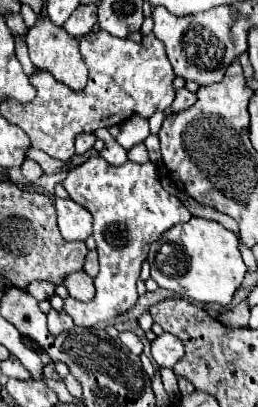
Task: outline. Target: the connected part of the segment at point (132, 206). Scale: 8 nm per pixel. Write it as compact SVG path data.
M94 156L68 172L64 188L68 190L70 198L88 208L94 218L94 240L98 244L100 260L100 272L94 278L96 296L90 302L78 302L70 296L64 300L64 310L72 316L76 326L90 328L124 314L136 304L136 280L140 278L142 262L146 262L150 244L174 224L188 222L192 214L176 196L162 188L152 162L126 162L114 168L102 156Z

